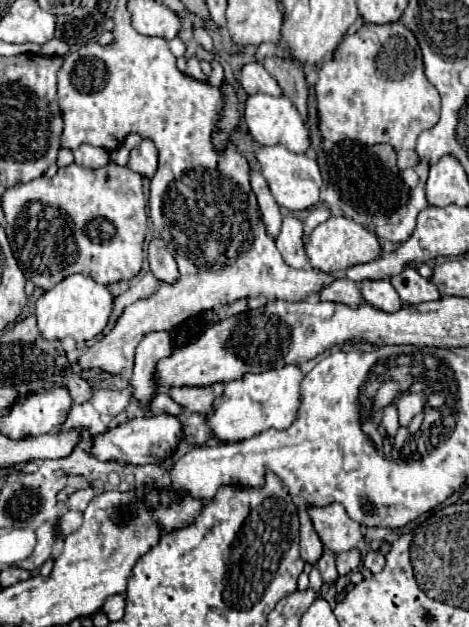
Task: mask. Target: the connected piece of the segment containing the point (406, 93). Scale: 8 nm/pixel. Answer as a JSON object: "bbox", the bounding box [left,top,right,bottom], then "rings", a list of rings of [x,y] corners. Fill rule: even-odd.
{"bbox":[315,22,439,170],"rings":[[[391,22],[391,24],[363,24],[355,34],[347,34],[341,44],[337,46],[333,58],[325,60],[321,66],[319,66],[319,78],[317,78],[317,84],[315,84],[315,94],[317,94],[317,110],[319,110],[319,132],[321,132],[321,138],[323,140],[329,140],[329,142],[343,142],[343,140],[355,140],[355,142],[361,142],[361,144],[391,144],[397,152],[397,168],[399,170],[405,170],[405,168],[413,168],[417,162],[419,162],[419,156],[417,156],[417,138],[423,130],[427,128],[433,128],[437,122],[439,122],[439,94],[437,94],[437,88],[425,78],[425,72],[423,72],[423,58],[421,58],[421,50],[419,50],[419,44],[417,44],[417,38],[413,36],[413,32],[401,24],[401,22]]]}

